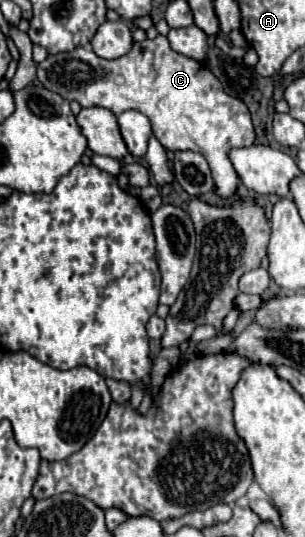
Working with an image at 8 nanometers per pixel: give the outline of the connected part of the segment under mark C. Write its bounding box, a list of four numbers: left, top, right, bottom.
[36,36,256,198]

